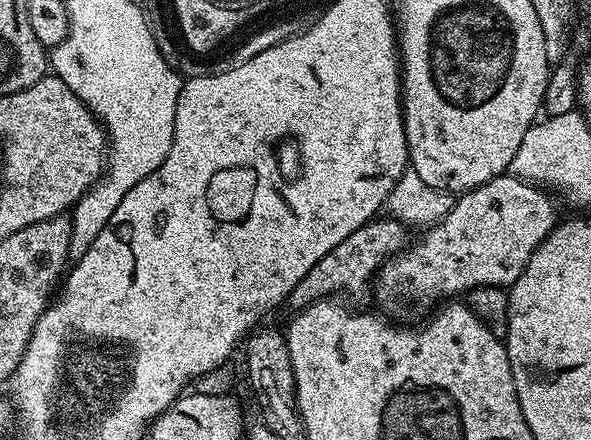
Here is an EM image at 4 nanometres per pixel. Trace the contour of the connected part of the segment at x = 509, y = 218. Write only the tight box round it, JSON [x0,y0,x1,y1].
[373,175,557,322]

